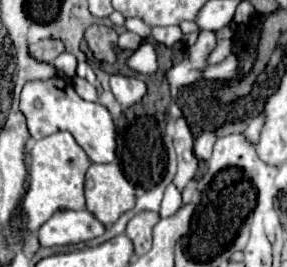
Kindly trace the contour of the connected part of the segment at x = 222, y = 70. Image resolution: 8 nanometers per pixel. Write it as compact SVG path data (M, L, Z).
M231 52L223 62L207 68L205 78L209 78L209 80L233 80L237 74L237 66L239 66L237 56Z

